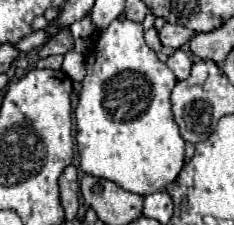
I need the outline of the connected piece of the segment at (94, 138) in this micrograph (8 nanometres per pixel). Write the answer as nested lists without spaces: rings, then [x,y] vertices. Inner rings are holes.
[[[118,17],[114,19],[104,31],[98,33],[96,37],[96,45],[92,49],[92,53],[86,57],[86,77],[82,81],[82,91],[80,91],[80,101],[78,101],[78,107],[76,107],[76,143],[78,149],[78,155],[80,155],[80,165],[78,169],[82,173],[90,173],[94,177],[102,177],[102,179],[108,179],[108,181],[114,181],[116,185],[124,187],[126,191],[132,191],[132,193],[138,193],[138,195],[150,195],[150,193],[156,193],[156,191],[162,191],[168,183],[172,183],[182,165],[184,165],[184,139],[180,137],[180,131],[178,131],[178,125],[172,117],[172,109],[170,109],[170,93],[172,93],[172,87],[176,85],[176,75],[172,75],[172,71],[168,69],[166,63],[162,63],[156,53],[146,45],[144,41],[144,29],[142,29],[142,23],[134,23],[130,19],[124,19],[124,17]]]

